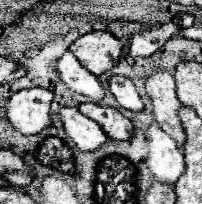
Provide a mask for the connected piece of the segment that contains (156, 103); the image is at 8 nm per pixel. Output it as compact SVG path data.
M157 71L155 75L151 75L145 83L147 95L153 101L153 113L155 113L155 121L157 125L175 139L175 143L179 145L179 149L183 149L185 145L185 131L181 125L181 119L177 115L181 103L175 95L175 79L169 71Z

